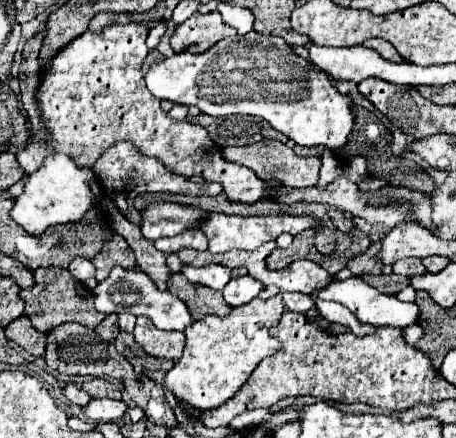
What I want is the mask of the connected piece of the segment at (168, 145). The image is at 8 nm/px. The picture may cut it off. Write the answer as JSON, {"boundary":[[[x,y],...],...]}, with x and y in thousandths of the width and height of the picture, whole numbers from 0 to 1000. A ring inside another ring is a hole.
{"boundary":[[[287,48],[274,57],[252,53],[239,66],[230,66],[221,80],[186,71],[178,84],[156,94],[138,116],[125,121],[125,130],[112,139],[112,148],[99,153],[90,194],[81,208],[81,226],[90,240],[90,272],[94,272],[94,285],[112,299],[112,313],[103,326],[64,322],[59,336],[37,349],[42,377],[55,386],[55,395],[72,395],[94,377],[103,354],[143,349],[169,372],[169,381],[200,386],[239,336],[248,336],[252,326],[279,322],[279,326],[292,326],[309,354],[353,363],[375,390],[384,390],[393,400],[406,400],[406,404],[441,400],[450,413],[485,418],[493,427],[493,445],[502,459],[555,468],[559,459],[568,459],[577,450],[577,436],[590,422],[581,413],[564,409],[564,400],[555,390],[546,390],[542,381],[493,368],[485,354],[485,336],[476,336],[463,322],[463,313],[445,285],[410,276],[410,272],[401,272],[401,276],[375,272],[353,249],[349,226],[336,212],[327,212],[318,180],[309,171],[309,148],[325,126],[327,112],[322,112],[318,89],[322,89],[322,75],[331,62],[336,62],[336,48]]]}

